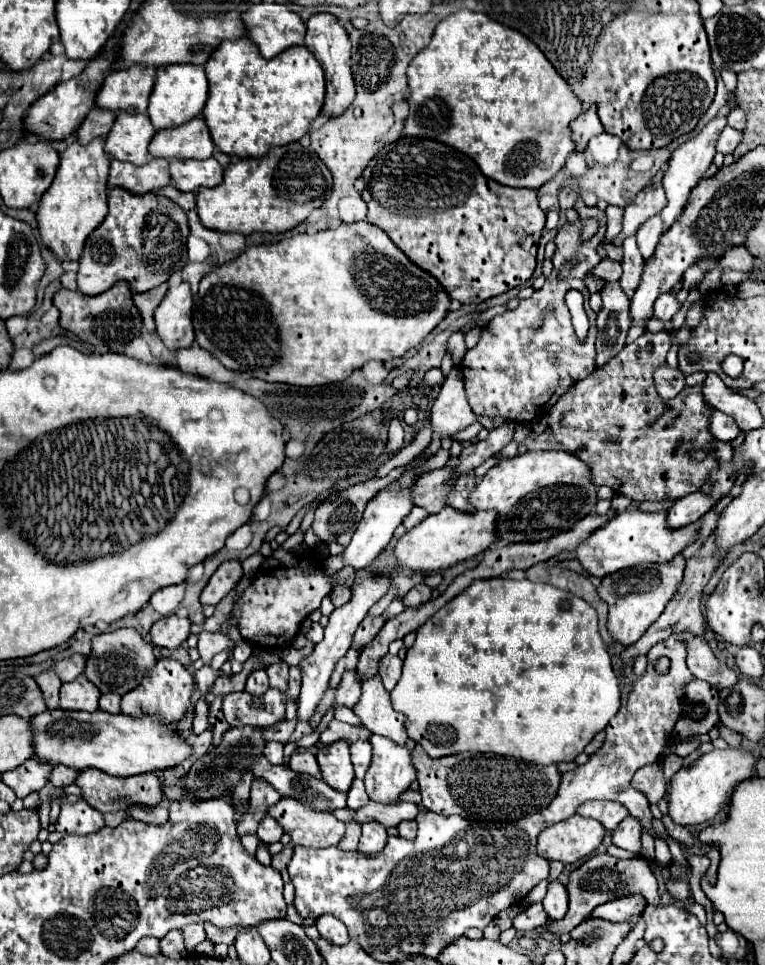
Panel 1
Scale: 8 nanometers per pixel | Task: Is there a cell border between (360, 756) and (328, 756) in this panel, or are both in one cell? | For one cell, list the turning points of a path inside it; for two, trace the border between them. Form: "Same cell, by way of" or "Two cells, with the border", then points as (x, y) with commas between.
Two cells, with the border (350, 742), (350, 758), (354, 767), (356, 778)

